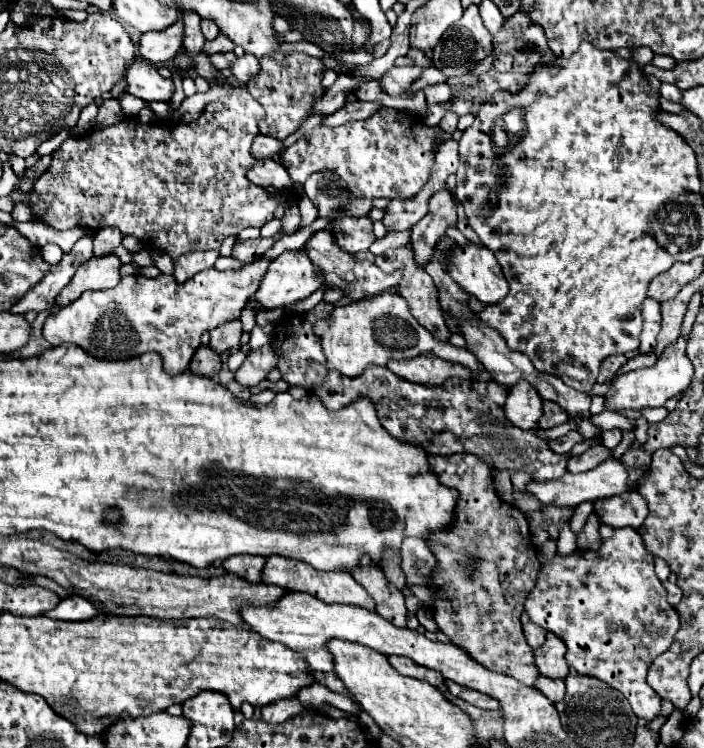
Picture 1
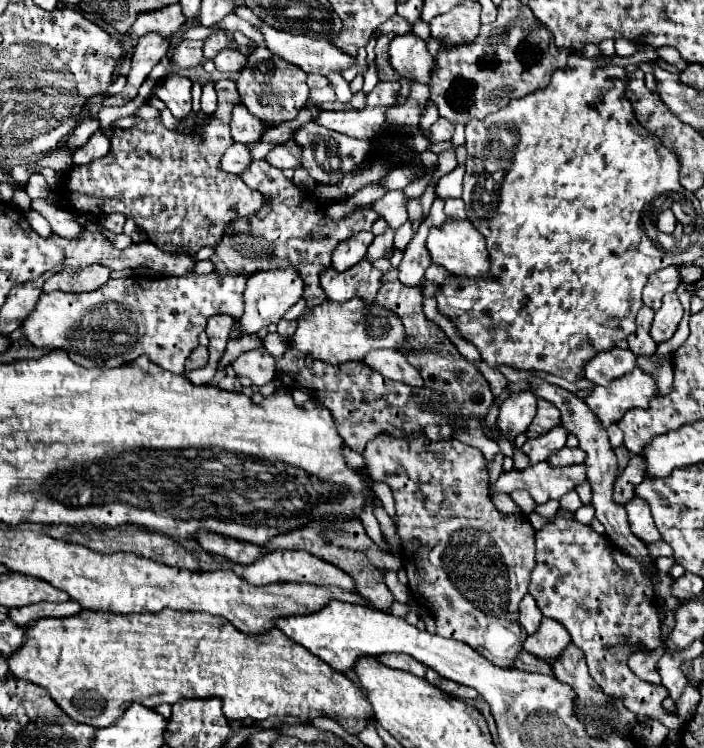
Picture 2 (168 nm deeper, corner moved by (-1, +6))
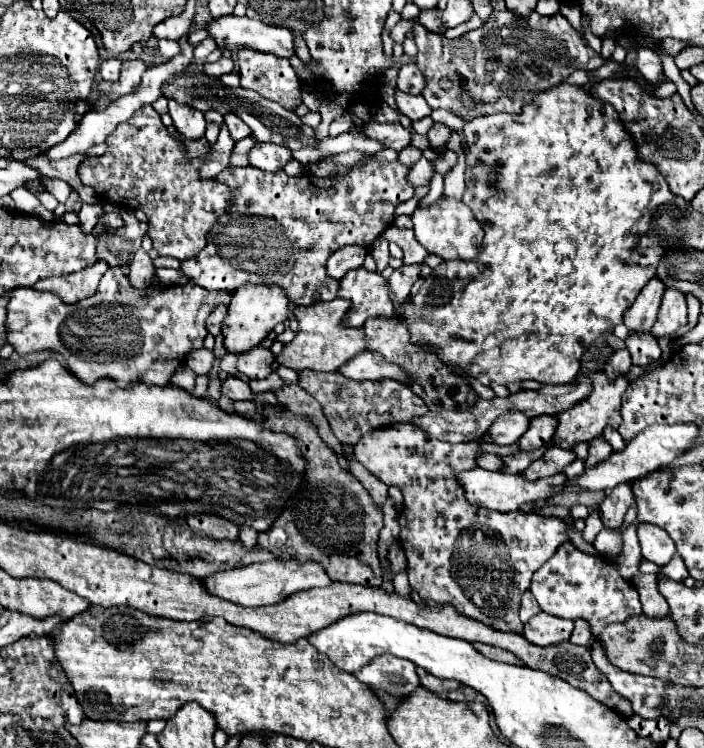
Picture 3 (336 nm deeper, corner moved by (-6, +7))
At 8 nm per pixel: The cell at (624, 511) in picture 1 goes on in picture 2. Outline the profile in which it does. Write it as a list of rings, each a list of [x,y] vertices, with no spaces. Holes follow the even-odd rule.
[[[633,497],[625,509],[628,516],[631,531],[645,543],[651,545],[651,541],[661,541],[662,537],[659,531],[655,529],[655,523],[649,511],[649,505],[643,499]]]

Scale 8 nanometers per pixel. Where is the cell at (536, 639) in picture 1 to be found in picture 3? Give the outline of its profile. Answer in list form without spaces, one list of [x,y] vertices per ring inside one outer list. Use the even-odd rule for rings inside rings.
[[[528,590],[528,592],[524,592],[524,596],[522,596],[522,606],[520,606],[520,620],[526,624],[534,614],[538,614],[540,612],[540,606],[538,606],[538,602],[534,600],[534,596],[532,596],[532,592]]]

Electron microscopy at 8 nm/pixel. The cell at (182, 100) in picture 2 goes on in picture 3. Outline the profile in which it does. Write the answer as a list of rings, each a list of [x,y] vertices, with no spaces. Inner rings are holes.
[[[168,100],[168,106],[170,106],[170,116],[174,120],[174,126],[178,128],[178,132],[184,136],[184,138],[200,138],[204,136],[204,130],[206,130],[206,120],[204,120],[204,114],[188,104],[180,104],[176,100]]]

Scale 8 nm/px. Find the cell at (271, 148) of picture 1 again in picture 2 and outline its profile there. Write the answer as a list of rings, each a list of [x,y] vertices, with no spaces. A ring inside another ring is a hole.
[[[243,103],[235,105],[235,113],[231,113],[231,137],[233,137],[233,141],[245,143],[245,145],[257,143],[265,131],[267,129],[263,129],[263,123],[255,115],[251,115]]]

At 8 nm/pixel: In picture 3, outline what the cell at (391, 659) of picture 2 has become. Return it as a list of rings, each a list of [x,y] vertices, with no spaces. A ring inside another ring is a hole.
[[[392,654],[376,656],[360,672],[354,672],[354,676],[374,690],[382,690],[396,698],[408,696],[420,684],[416,664]]]

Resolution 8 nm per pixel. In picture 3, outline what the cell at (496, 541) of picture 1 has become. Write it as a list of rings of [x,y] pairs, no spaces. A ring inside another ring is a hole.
[[[394,424],[394,426],[386,426],[386,428],[376,428],[368,434],[364,434],[360,438],[360,442],[354,446],[354,456],[356,460],[366,466],[378,480],[382,480],[386,486],[398,486],[402,496],[404,496],[404,510],[400,512],[398,516],[398,524],[400,524],[400,544],[404,548],[404,554],[408,558],[408,580],[410,580],[410,588],[414,592],[420,594],[420,598],[426,602],[426,606],[430,608],[442,608],[442,606],[454,606],[460,614],[472,618],[472,620],[478,620],[498,632],[516,632],[516,634],[522,634],[524,630],[524,624],[520,622],[518,618],[518,612],[520,612],[520,598],[522,594],[530,588],[530,582],[532,582],[532,574],[556,552],[556,548],[560,544],[564,544],[564,540],[568,540],[566,536],[566,524],[558,518],[544,518],[544,516],[538,516],[538,514],[530,514],[530,512],[492,512],[488,508],[478,508],[478,506],[472,506],[468,500],[466,500],[466,492],[464,488],[460,486],[458,482],[458,474],[460,472],[466,472],[466,470],[474,470],[478,468],[478,458],[482,456],[484,452],[480,450],[480,442],[478,440],[472,440],[472,442],[460,442],[460,444],[448,444],[448,442],[442,442],[442,440],[436,440],[432,438],[428,432],[424,432],[422,428],[414,426],[414,424]]]

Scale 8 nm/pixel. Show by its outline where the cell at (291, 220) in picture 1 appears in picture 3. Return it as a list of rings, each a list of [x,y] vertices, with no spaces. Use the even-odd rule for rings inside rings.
[[[368,160],[362,166],[350,166],[346,176],[336,178],[318,178],[312,174],[286,176],[286,172],[264,172],[254,166],[232,166],[224,170],[216,180],[228,184],[236,192],[232,208],[234,218],[220,218],[212,232],[208,232],[208,246],[194,260],[182,262],[182,272],[194,284],[200,284],[208,290],[236,290],[246,282],[254,284],[276,284],[284,288],[292,304],[310,306],[316,302],[332,300],[338,292],[338,282],[326,274],[328,256],[346,246],[360,244],[370,248],[376,238],[384,234],[386,228],[394,222],[394,210],[400,202],[406,202],[414,196],[414,186],[406,182],[408,168],[400,162],[374,162]]]

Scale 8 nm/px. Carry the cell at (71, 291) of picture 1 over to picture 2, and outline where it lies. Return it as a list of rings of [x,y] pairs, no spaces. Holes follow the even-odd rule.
[[[99,263],[89,265],[85,269],[67,269],[63,273],[51,275],[43,283],[43,293],[51,291],[65,291],[65,293],[89,293],[99,289],[109,281],[111,269]]]

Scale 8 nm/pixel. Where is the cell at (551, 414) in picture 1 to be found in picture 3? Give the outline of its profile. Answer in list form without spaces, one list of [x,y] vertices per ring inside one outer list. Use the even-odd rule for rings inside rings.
[[[540,414],[534,416],[530,420],[530,428],[526,430],[526,434],[520,438],[520,450],[528,450],[528,448],[540,448],[540,444],[548,444],[548,440],[552,440],[554,432],[556,432],[558,420],[552,414]]]

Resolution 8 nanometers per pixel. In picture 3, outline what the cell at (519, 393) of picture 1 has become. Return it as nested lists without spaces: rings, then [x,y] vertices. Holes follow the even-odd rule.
[[[520,410],[506,412],[504,416],[498,416],[496,422],[490,426],[492,440],[496,444],[514,444],[528,430],[528,424],[530,424],[530,418],[524,412]]]

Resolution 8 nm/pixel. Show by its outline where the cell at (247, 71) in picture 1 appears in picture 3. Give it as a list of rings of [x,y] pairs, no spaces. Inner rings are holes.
[[[222,56],[222,58],[220,58],[218,62],[214,62],[214,64],[204,64],[204,70],[206,70],[206,74],[210,74],[210,76],[230,74],[230,72],[234,72],[234,58]]]

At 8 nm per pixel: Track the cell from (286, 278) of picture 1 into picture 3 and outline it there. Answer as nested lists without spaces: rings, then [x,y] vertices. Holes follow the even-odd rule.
[[[246,284],[244,288],[238,288],[234,292],[232,304],[228,304],[228,316],[224,320],[224,344],[228,348],[228,352],[234,354],[242,354],[254,346],[258,346],[270,330],[274,330],[278,324],[282,324],[288,318],[288,294],[284,292],[284,288],[274,286],[266,286],[266,284]]]

